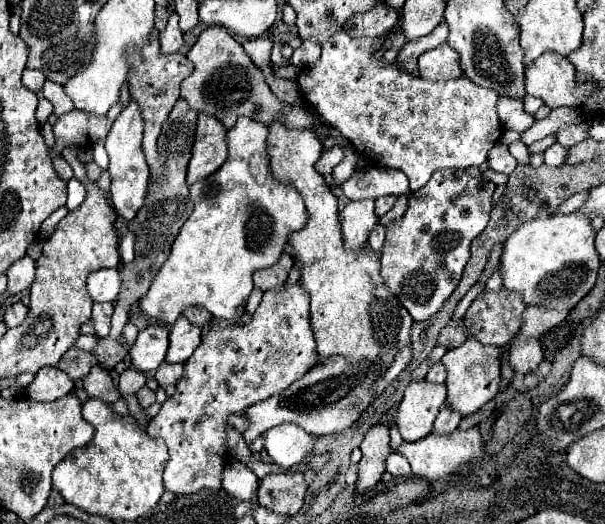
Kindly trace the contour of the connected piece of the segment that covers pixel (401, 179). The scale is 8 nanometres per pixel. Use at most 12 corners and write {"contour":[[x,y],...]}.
{"contour":[[372,167],[342,183],[352,201],[410,193],[402,171]]}

